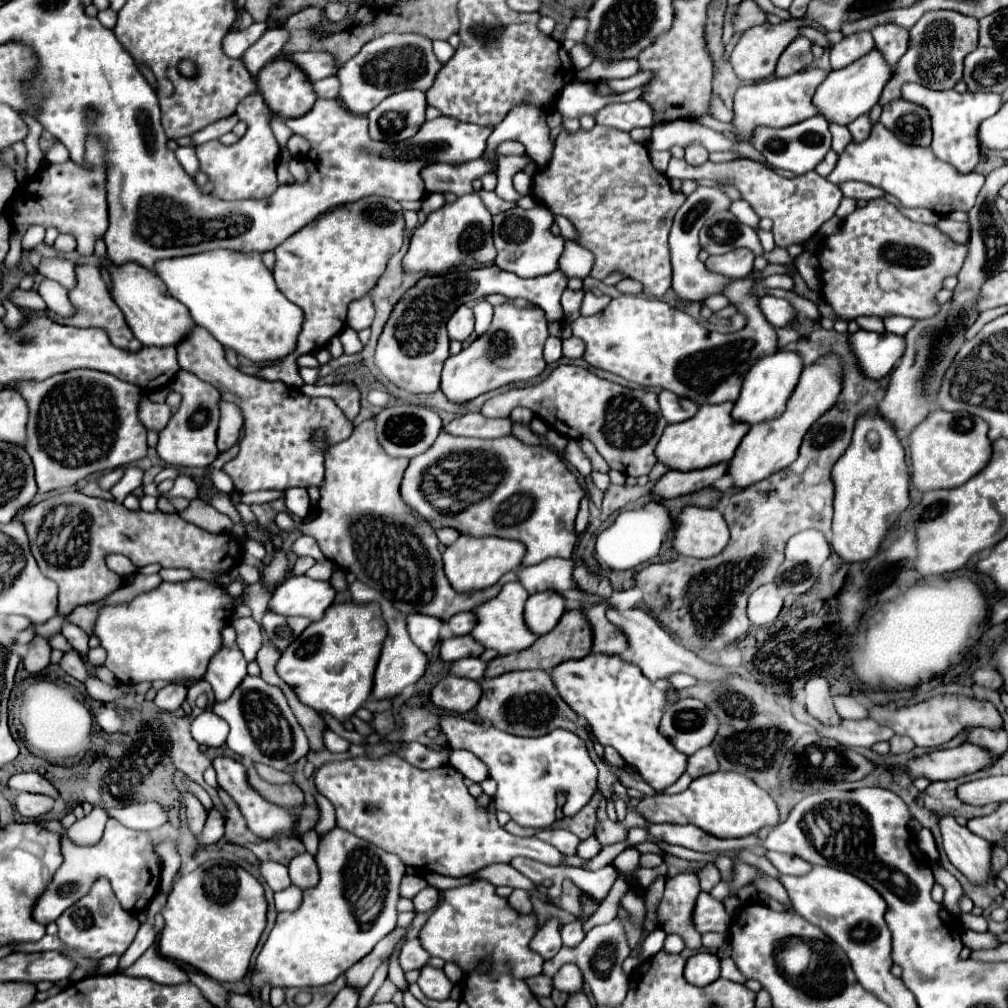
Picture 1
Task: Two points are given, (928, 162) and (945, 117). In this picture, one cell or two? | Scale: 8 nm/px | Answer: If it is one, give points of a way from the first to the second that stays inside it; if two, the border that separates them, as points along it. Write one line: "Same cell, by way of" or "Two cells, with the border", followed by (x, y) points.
Two cells, with the border (931, 146), (931, 150), (938, 159), (949, 163), (958, 171), (965, 174), (974, 171)

